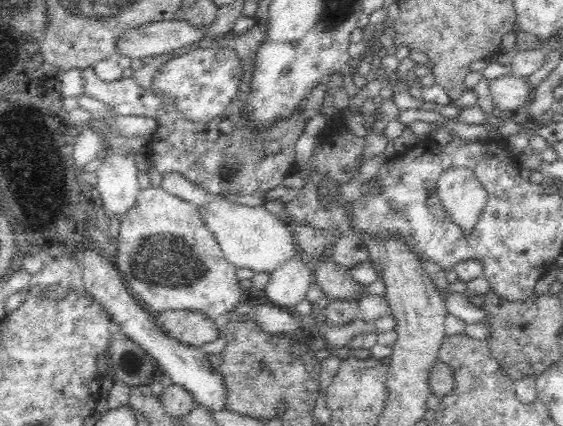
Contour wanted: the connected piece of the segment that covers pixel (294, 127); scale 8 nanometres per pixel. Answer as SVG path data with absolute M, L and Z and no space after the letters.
M259 24L240 36L229 33L193 43L195 49L233 51L241 62L242 73L238 91L220 114L221 118L232 118L234 127L229 133L217 134L217 130L213 128L215 120L205 124L190 122L181 115L181 111L177 111L173 98L164 94L162 108L155 114L158 130L149 143L153 148L153 154L149 156L157 172L163 174L165 171L177 171L211 195L225 197L229 194L253 194L263 197L263 194L281 186L283 178L287 178L296 170L294 147L305 127L305 114L301 108L297 107L296 111L283 117L283 120L275 120L275 124L271 124L269 128L258 128L256 124L245 120L245 108L251 98L255 58L267 36L268 24Z

